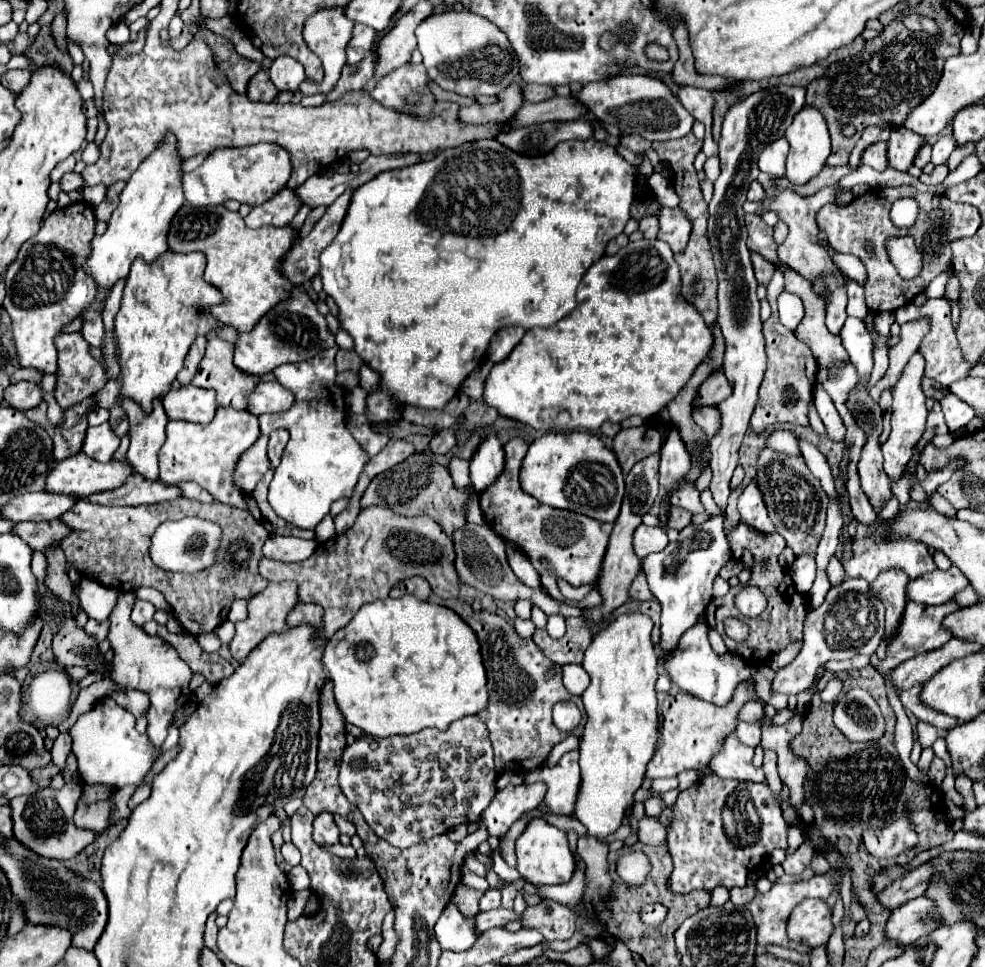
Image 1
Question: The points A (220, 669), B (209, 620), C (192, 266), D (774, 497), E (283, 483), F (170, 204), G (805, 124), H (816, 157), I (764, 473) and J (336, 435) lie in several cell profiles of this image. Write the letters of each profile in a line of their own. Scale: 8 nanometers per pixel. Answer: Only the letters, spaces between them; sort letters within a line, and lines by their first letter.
A
B
C
D I
E J
F
G H

